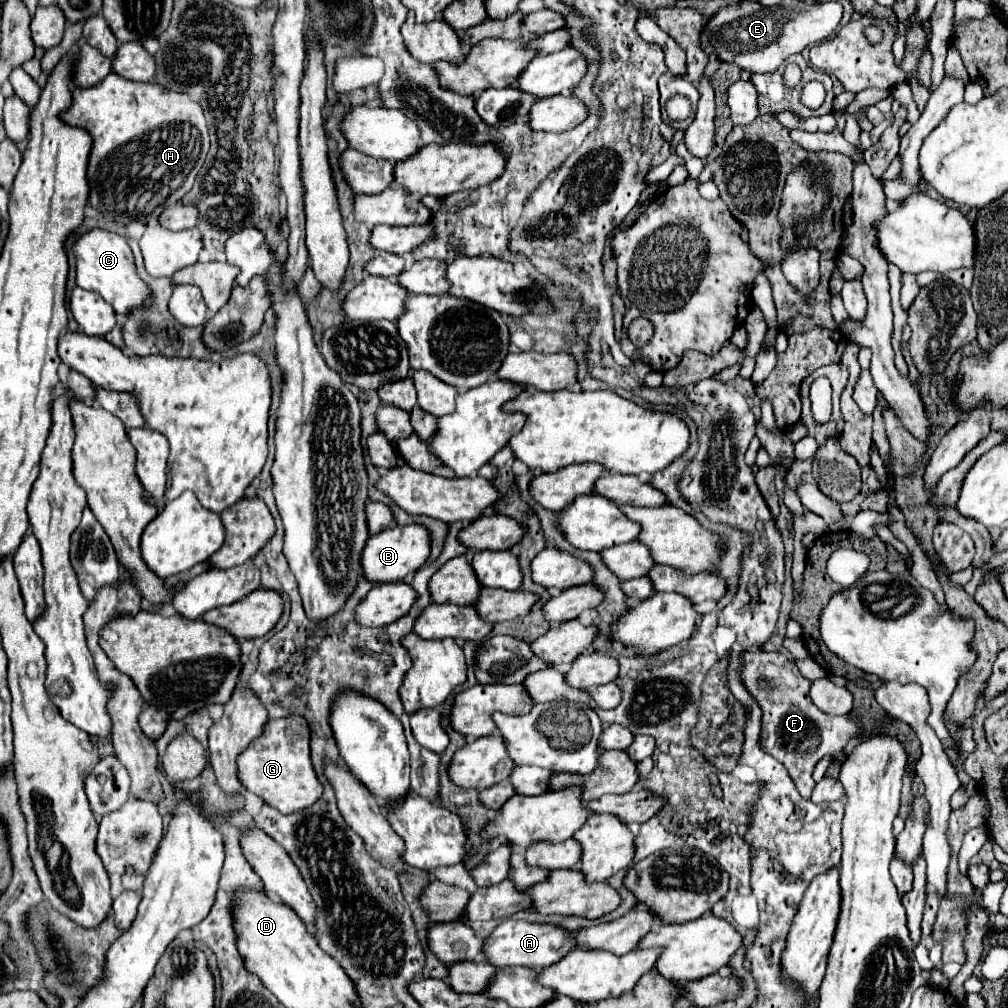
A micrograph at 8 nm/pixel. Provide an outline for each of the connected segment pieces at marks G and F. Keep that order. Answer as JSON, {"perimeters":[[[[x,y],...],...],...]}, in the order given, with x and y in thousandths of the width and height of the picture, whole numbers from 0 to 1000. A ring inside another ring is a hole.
{"perimeters":[[[[287,709],[279,713],[267,713],[259,731],[255,731],[237,751],[237,771],[245,785],[257,789],[265,799],[279,807],[299,805],[309,801],[318,789],[320,779],[309,759],[309,729],[303,711]]],[[[737,648],[737,678],[741,686],[751,693],[751,697],[757,703],[757,725],[755,725],[755,739],[763,749],[767,749],[771,755],[779,759],[785,773],[789,775],[793,787],[803,793],[805,783],[809,779],[807,775],[807,763],[811,755],[818,749],[828,749],[838,741],[838,737],[854,729],[856,723],[844,715],[840,709],[824,711],[813,705],[805,691],[803,691],[803,680],[805,676],[795,670],[791,660],[783,656],[775,648]]]]}

